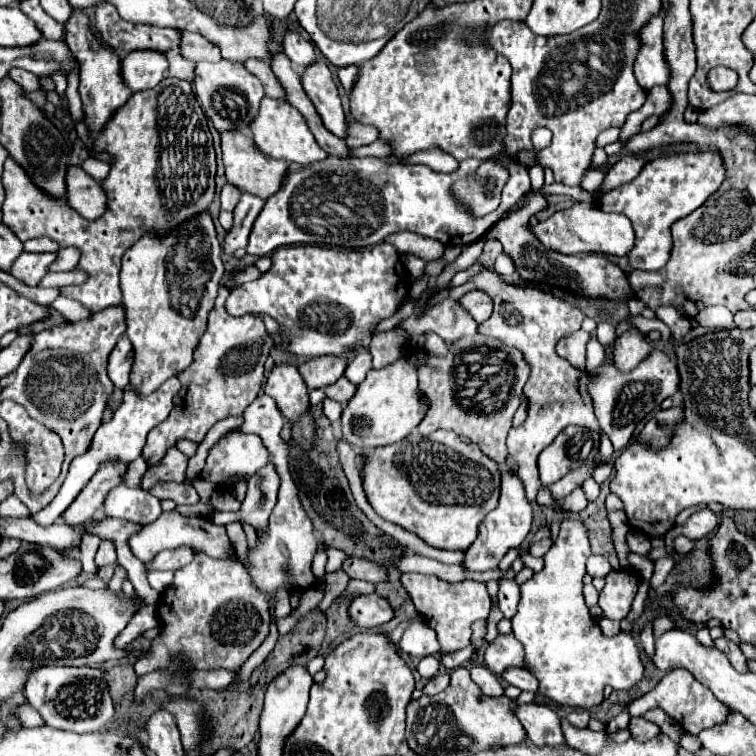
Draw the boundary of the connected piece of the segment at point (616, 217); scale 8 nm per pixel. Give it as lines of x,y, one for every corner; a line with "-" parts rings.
578,202
570,210
556,212
554,218
548,218
536,224
538,240
560,254
580,254
580,252
600,252
612,256
628,256
634,248
634,228
632,222
624,214
608,214
598,210
592,202

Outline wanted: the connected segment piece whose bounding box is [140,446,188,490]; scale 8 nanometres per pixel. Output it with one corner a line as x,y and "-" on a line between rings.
172,446
158,464
148,466
148,470
140,480
140,488
150,490
158,482
184,482
186,464
188,464
188,458
178,448

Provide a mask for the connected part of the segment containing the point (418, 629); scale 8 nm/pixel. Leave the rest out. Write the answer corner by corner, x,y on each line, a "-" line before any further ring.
414,620
404,630
398,646
412,658
424,658
424,656
440,654
440,642
436,638
436,632
424,620

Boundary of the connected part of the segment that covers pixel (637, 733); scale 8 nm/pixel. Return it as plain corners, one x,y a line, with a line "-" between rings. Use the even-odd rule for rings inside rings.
630,718
628,730
634,736
634,740
638,740
638,742
646,742
646,740
650,740
650,738
660,734
658,726
654,722
644,720
644,718

